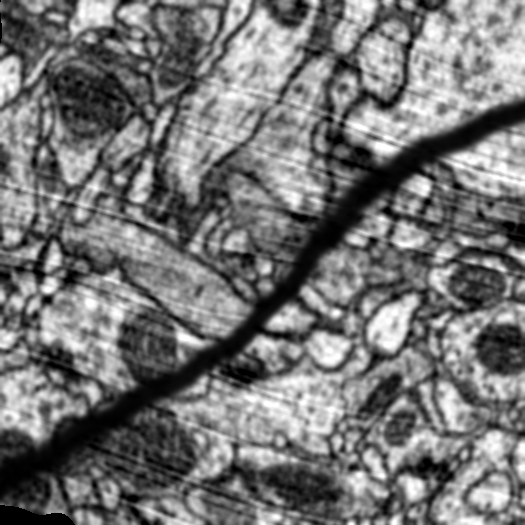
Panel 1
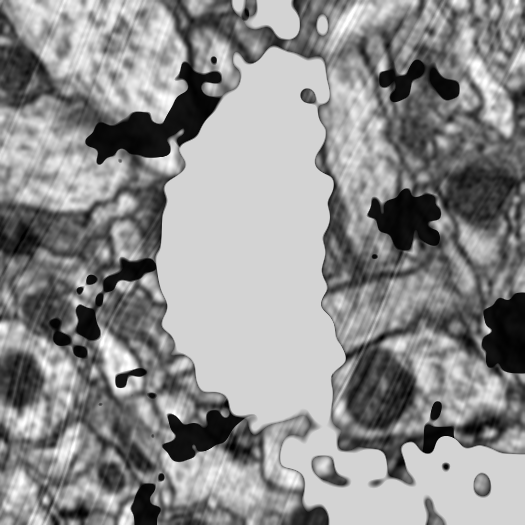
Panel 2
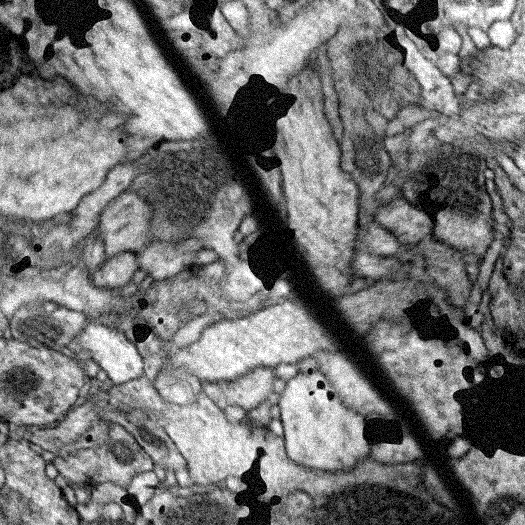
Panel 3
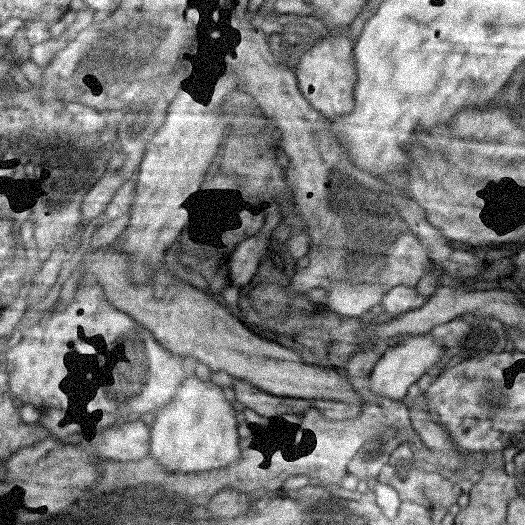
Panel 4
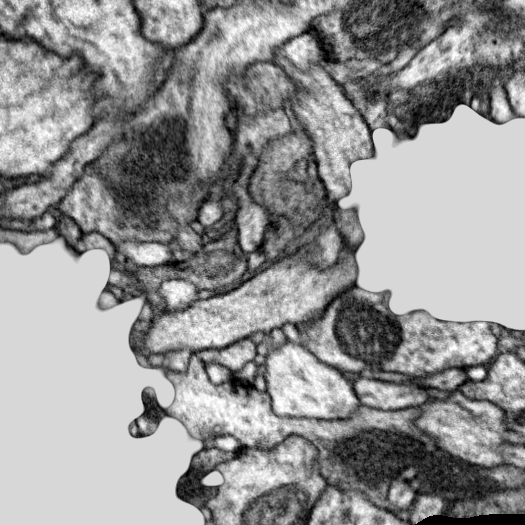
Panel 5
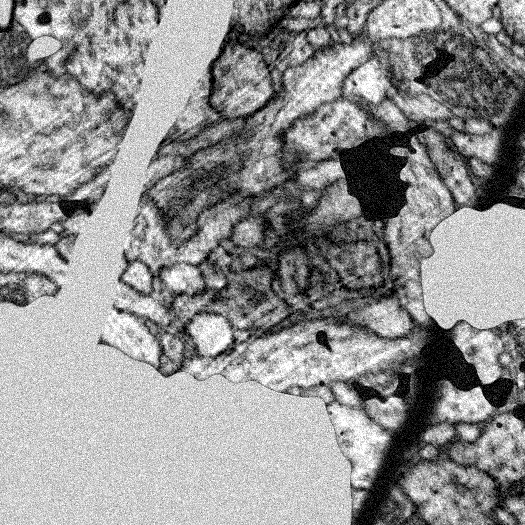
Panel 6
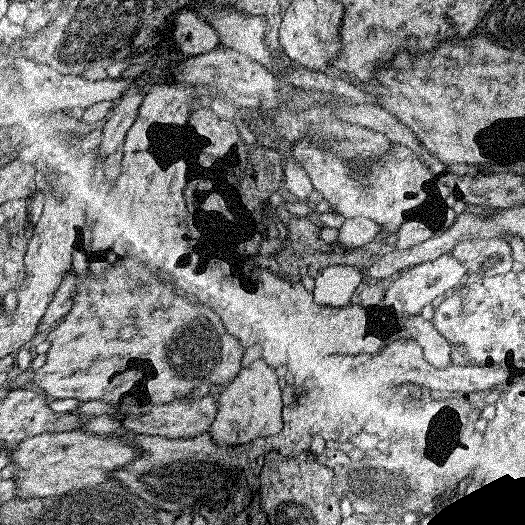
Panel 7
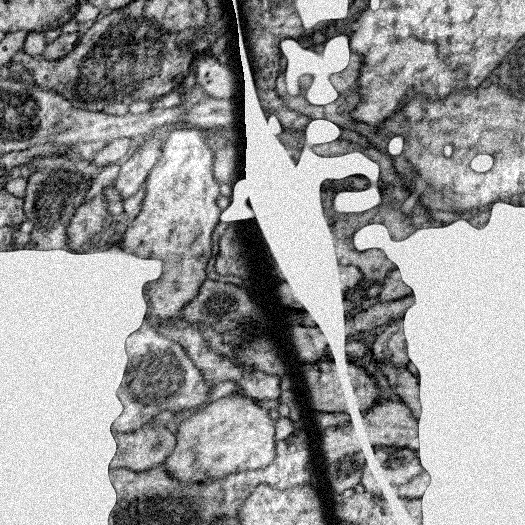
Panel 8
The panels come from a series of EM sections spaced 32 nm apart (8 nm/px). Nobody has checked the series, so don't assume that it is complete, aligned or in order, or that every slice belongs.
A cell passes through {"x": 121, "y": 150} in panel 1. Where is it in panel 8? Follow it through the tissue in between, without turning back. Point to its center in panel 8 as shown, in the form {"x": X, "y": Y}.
{"x": 89, "y": 221}

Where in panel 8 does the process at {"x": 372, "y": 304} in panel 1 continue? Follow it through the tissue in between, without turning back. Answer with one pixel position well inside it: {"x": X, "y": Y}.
{"x": 355, "y": 351}

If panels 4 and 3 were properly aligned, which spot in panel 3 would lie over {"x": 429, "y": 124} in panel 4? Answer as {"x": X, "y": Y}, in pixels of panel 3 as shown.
{"x": 101, "y": 93}

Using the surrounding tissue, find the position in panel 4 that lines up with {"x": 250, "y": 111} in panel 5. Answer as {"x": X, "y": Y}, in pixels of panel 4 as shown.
{"x": 263, "y": 147}

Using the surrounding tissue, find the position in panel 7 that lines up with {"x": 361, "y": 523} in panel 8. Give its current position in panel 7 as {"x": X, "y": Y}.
{"x": 407, "y": 471}

